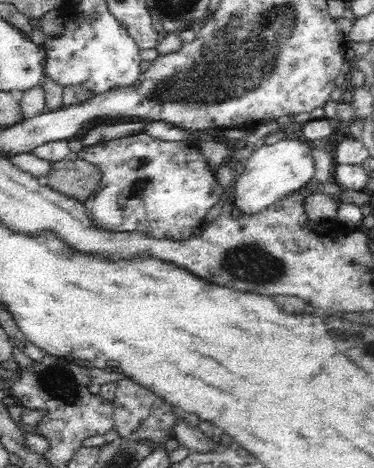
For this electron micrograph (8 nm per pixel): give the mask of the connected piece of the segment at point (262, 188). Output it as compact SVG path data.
M282 137L274 145L262 145L246 163L244 173L236 181L234 199L240 213L256 213L268 209L268 205L278 203L286 195L302 191L316 177L314 143L300 137Z

